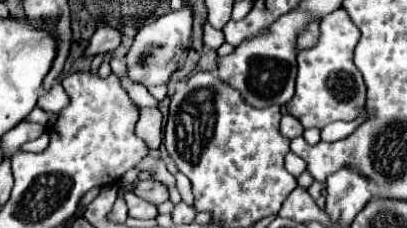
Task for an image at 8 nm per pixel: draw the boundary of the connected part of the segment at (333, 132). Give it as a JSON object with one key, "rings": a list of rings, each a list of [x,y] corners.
{"rings":[[[356,117],[354,121],[336,121],[336,123],[330,123],[322,129],[322,141],[340,141],[340,139],[346,139],[350,137],[362,123],[366,121],[366,117]]]}

